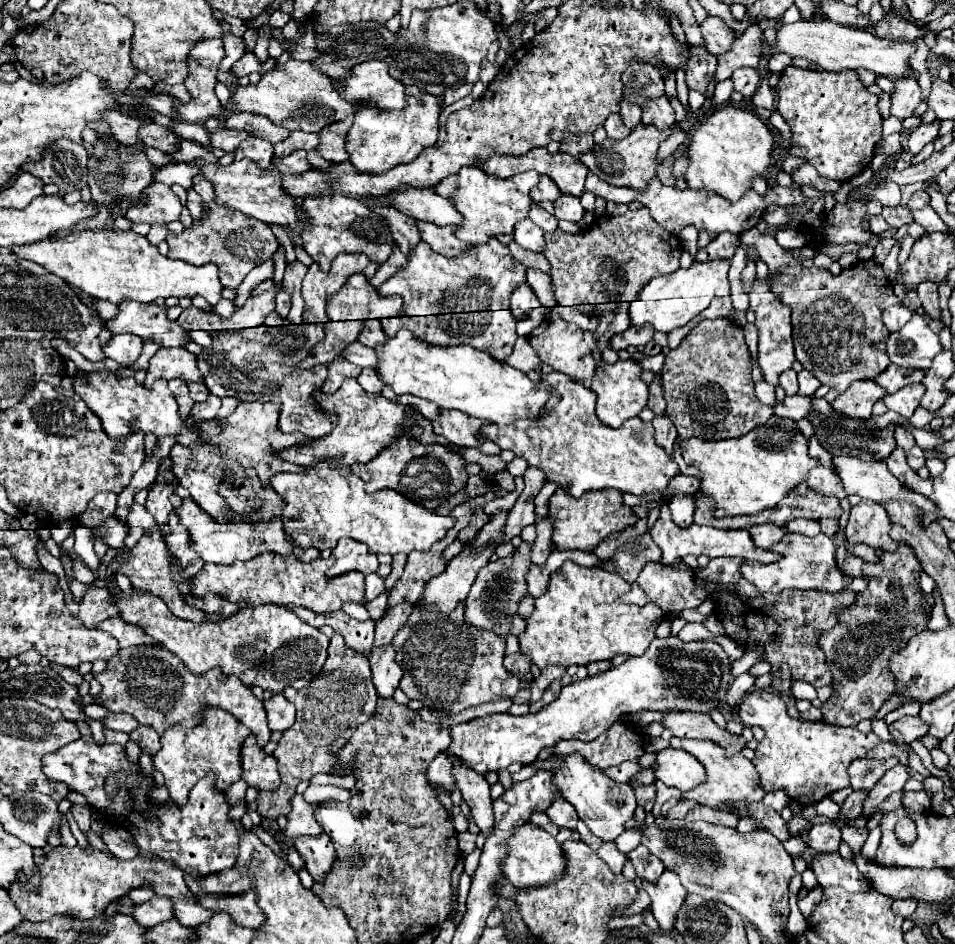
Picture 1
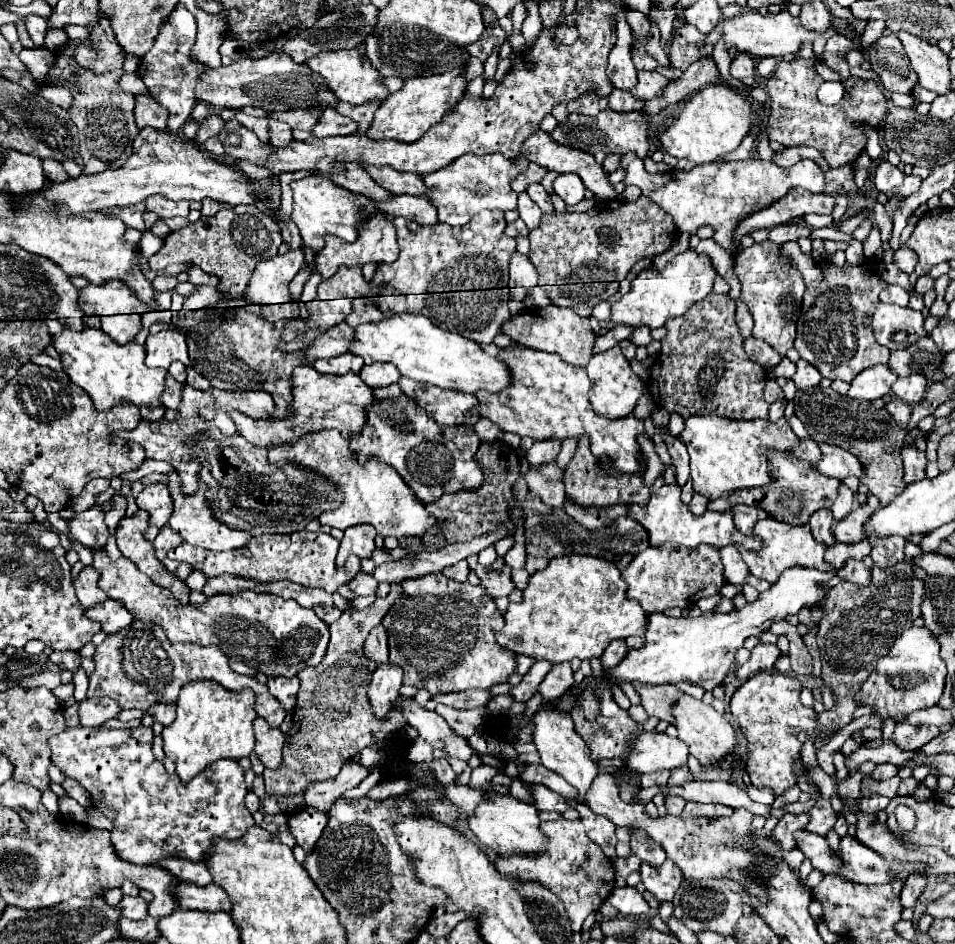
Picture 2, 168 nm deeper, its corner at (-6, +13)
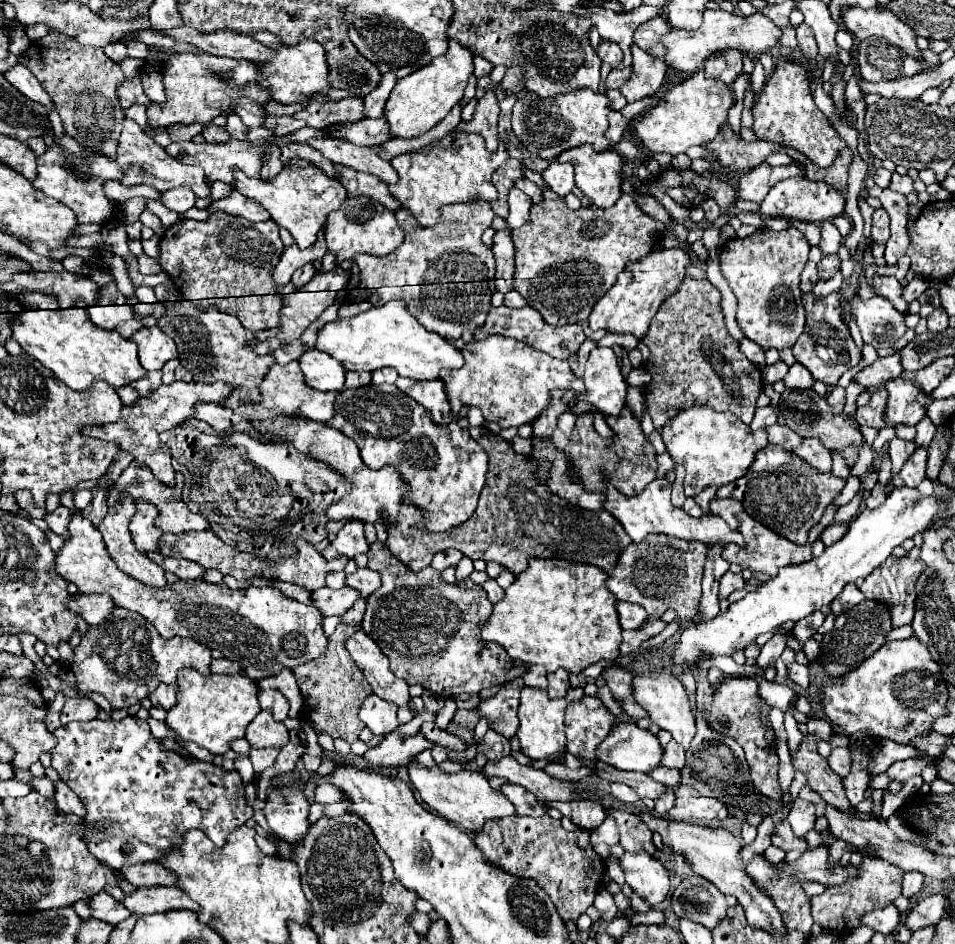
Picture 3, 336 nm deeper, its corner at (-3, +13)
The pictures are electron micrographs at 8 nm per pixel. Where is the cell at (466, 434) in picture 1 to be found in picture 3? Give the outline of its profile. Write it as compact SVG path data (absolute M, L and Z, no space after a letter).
M399 378L397 388L403 390L407 396L417 400L423 408L427 408L433 416L435 424L449 424L453 420L449 398L445 392L445 384L441 380L435 382L411 382L407 378Z

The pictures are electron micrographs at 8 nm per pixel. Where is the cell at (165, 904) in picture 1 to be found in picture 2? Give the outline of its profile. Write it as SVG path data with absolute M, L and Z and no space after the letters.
M122 896L122 900L118 902L118 910L122 912L124 918L130 918L130 920L142 920L148 916L148 904L136 896Z

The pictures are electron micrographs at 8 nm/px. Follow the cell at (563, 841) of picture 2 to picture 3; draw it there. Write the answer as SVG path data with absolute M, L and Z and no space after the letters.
M509 816L491 820L483 832L475 836L477 848L483 856L519 878L533 878L553 900L559 916L565 922L577 922L577 918L593 905L595 896L603 884L605 864L599 859L585 830L567 832L559 820L551 816Z

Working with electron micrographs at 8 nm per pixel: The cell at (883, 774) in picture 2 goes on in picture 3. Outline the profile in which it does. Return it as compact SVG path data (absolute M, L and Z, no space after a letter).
M909 758L909 760L901 760L901 762L893 762L887 770L887 776L889 780L901 780L905 782L907 778L915 776L915 774L921 774L921 770L925 768L925 762L917 762L915 758Z

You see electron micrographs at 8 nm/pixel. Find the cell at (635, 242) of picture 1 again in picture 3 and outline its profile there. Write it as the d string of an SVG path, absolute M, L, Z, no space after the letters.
M545 190L543 202L531 208L531 220L511 230L515 244L515 290L553 326L583 322L595 300L615 284L623 266L647 256L663 236L663 230L665 224L645 214L629 194L623 194L611 208L569 210L563 198L553 190Z

